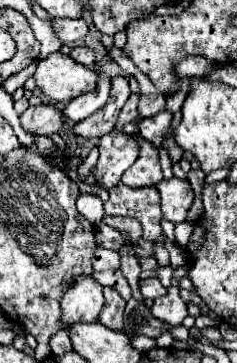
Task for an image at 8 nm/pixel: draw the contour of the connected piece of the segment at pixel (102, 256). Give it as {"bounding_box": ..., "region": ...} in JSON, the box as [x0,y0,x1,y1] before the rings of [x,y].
{"bounding_box":[93,247,119,271],"region":[[[97,247],[95,257],[93,257],[93,271],[105,271],[105,269],[119,269],[119,253],[111,249]]]}

